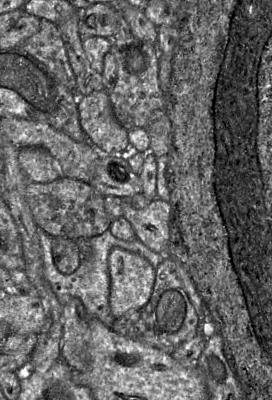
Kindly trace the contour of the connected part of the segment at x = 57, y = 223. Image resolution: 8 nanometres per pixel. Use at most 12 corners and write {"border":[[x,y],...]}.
{"border":[[62,176],[25,198],[51,237],[89,239],[112,223],[105,196]]}

